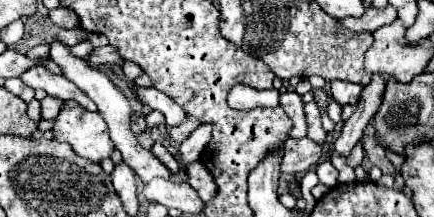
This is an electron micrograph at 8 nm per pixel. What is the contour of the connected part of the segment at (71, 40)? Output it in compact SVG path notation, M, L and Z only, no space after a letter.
M75 27L75 29L71 29L71 31L61 31L59 33L59 41L63 43L65 41L65 45L77 45L77 43L81 43L81 41L87 41L87 37L89 37L89 33L85 31L85 29L81 29L81 27Z

